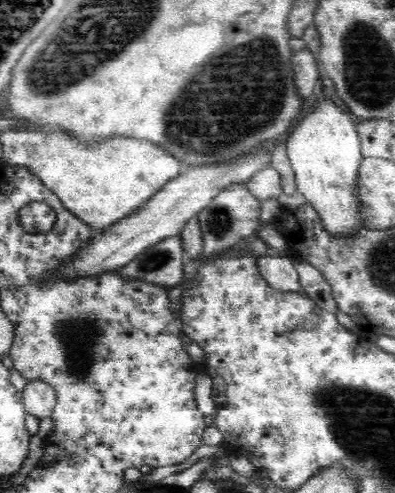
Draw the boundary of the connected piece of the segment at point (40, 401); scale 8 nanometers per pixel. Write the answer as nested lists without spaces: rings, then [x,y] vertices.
[[[28,378],[20,392],[20,399],[25,405],[25,410],[42,422],[45,416],[52,414],[56,400],[55,388],[41,378]]]

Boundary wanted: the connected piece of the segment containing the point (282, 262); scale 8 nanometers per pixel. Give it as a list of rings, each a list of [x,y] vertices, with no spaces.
[[[281,254],[279,257],[262,257],[258,268],[270,286],[285,292],[301,292],[301,282],[294,262]]]

